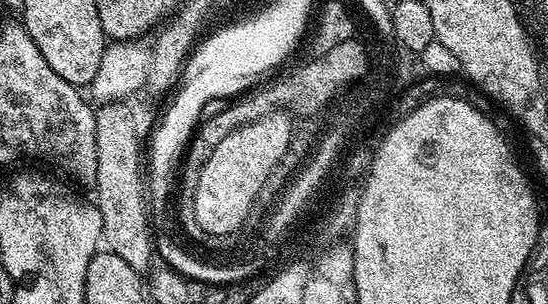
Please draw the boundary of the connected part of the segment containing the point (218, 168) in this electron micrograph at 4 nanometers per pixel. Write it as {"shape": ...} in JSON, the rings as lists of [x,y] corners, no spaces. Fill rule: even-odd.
{"shape":[[[287,113],[267,114],[254,124],[246,124],[246,128],[238,128],[214,148],[214,156],[206,160],[202,172],[198,176],[198,188],[194,192],[200,226],[203,222],[240,222],[247,211],[252,194],[260,190],[260,182],[264,182],[264,174],[268,174],[268,166],[280,158],[280,150],[284,150],[284,142],[289,145],[294,140],[293,119]]]}

